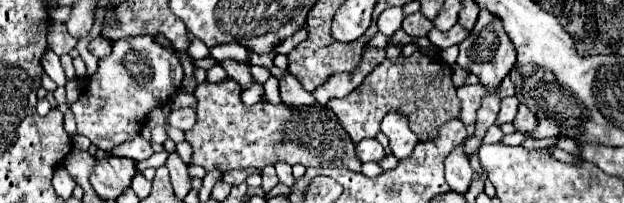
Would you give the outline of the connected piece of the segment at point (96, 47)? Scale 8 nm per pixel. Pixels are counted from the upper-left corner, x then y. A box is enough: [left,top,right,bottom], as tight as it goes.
[88,36,112,58]

